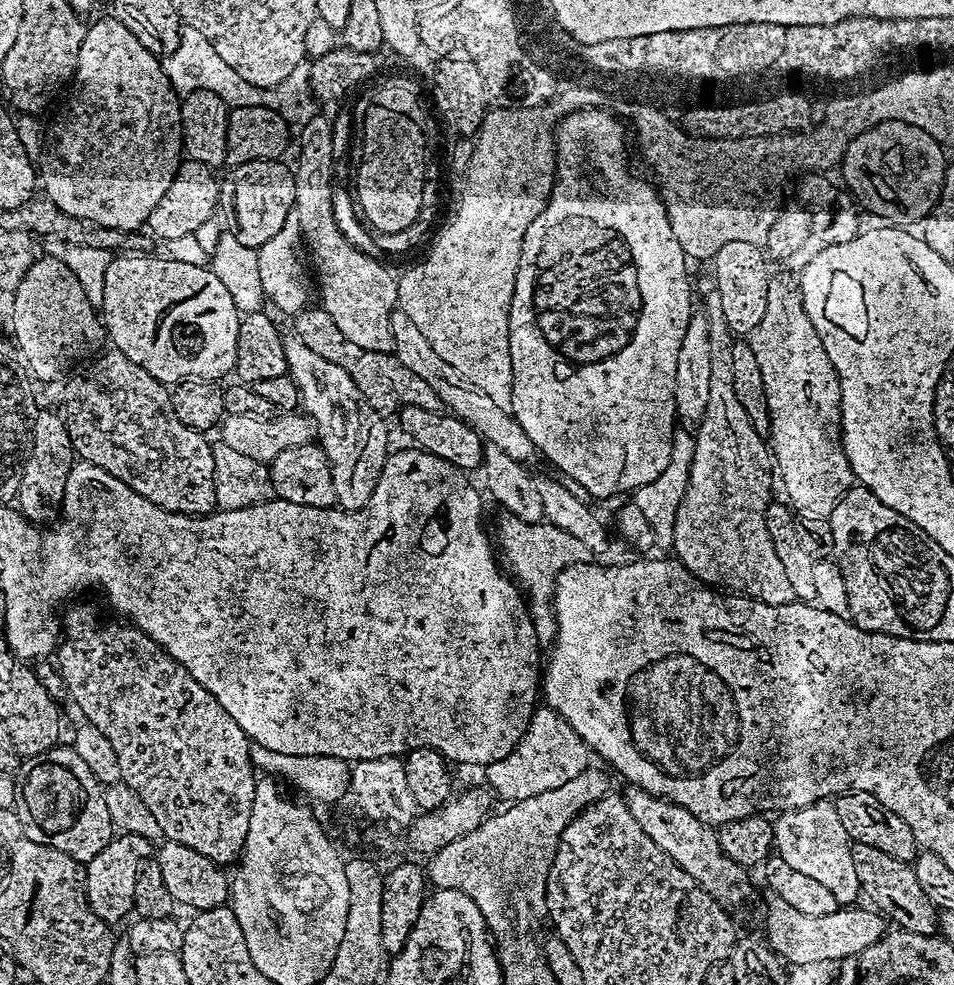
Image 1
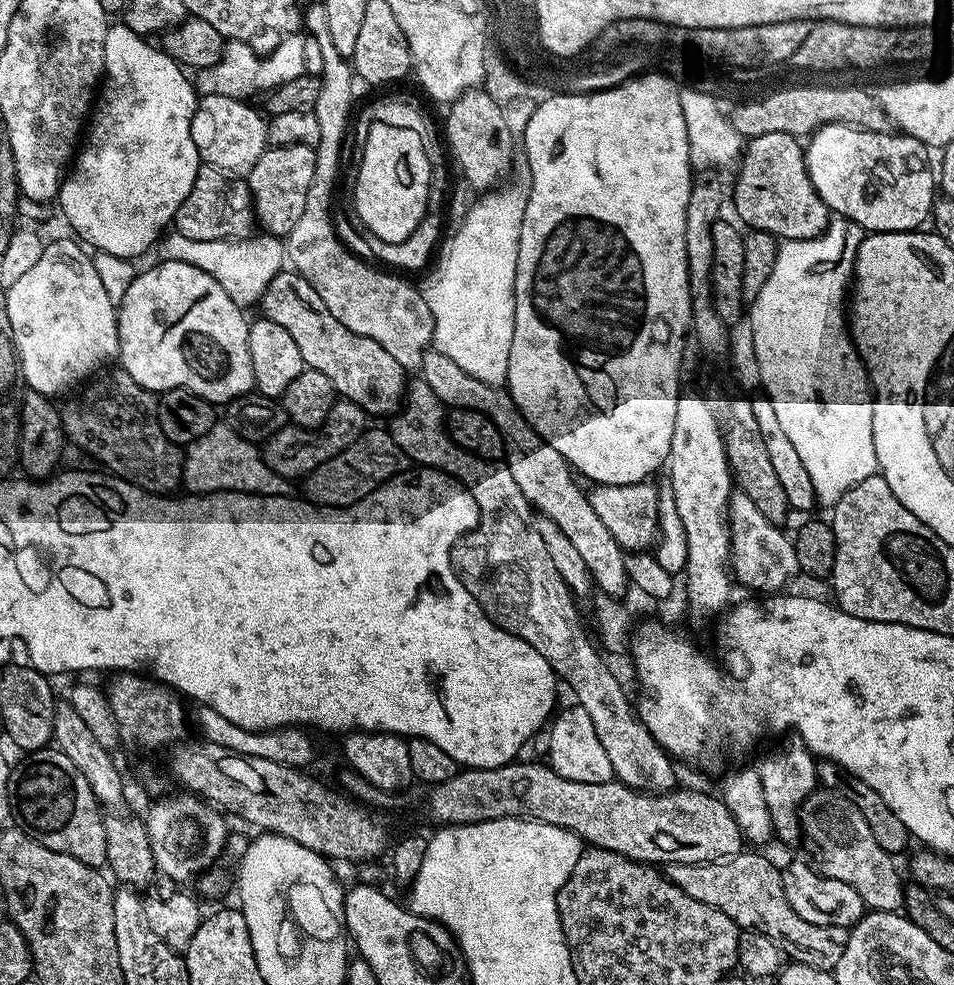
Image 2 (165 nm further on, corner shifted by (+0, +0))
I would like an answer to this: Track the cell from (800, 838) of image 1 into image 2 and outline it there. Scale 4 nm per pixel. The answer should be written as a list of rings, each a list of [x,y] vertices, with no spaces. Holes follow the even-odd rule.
[[[792,734],[788,738],[789,740],[781,746],[780,752],[768,752],[761,758],[758,771],[762,782],[762,794],[770,810],[775,839],[780,839],[784,844],[796,844],[802,840],[800,806],[818,787],[817,761],[799,736]]]

